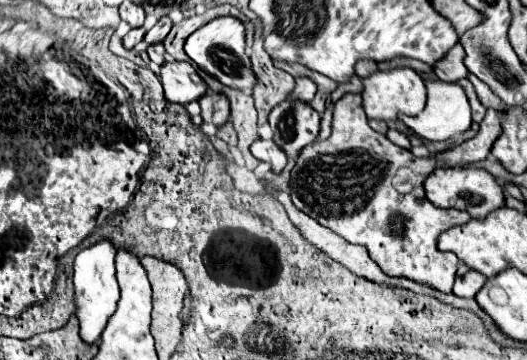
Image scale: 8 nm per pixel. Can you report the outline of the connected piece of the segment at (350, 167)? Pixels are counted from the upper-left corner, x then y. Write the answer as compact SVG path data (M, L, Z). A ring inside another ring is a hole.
M344 94L334 104L332 136L302 148L292 168L292 202L322 226L368 248L370 256L388 276L406 276L440 292L452 292L458 256L438 250L438 236L454 226L470 222L470 214L444 210L424 196L424 180L436 168L454 168L480 162L500 136L500 118L494 108L486 110L474 138L428 158L416 158L410 150L392 144L384 134L370 128L360 94ZM402 216L402 234L392 232L392 218Z

